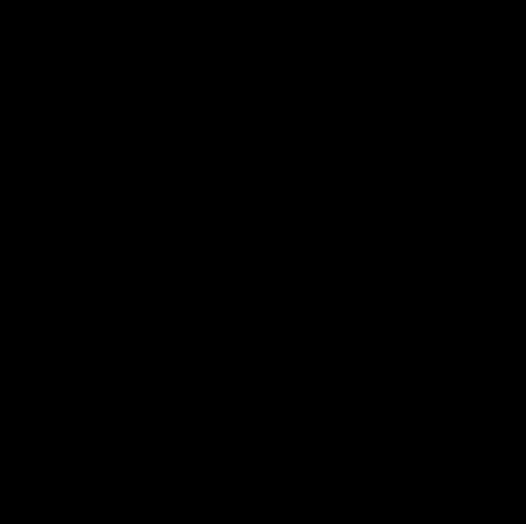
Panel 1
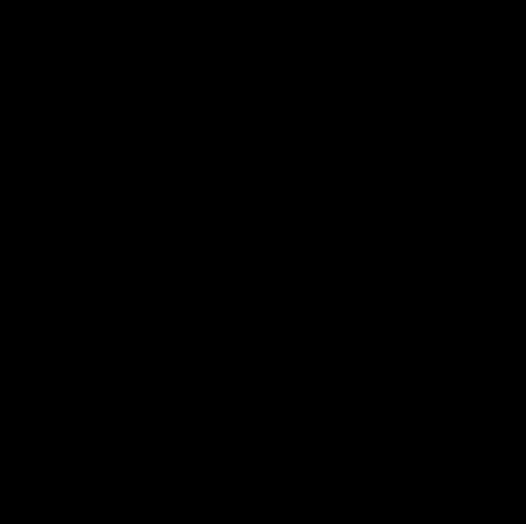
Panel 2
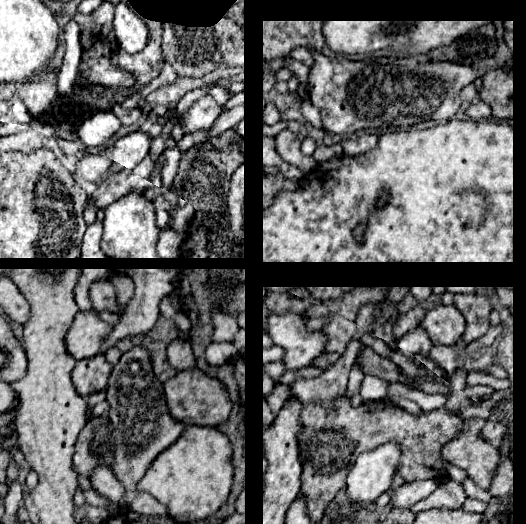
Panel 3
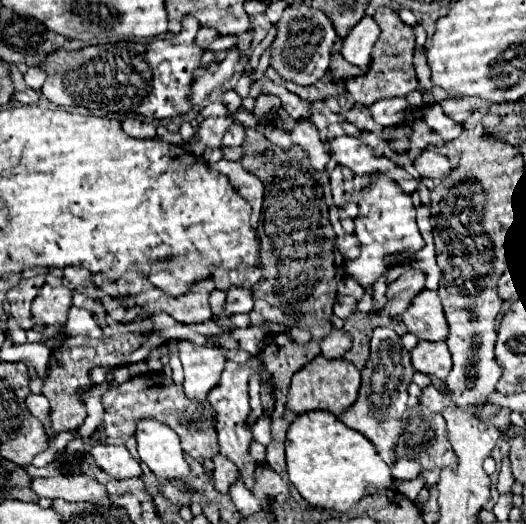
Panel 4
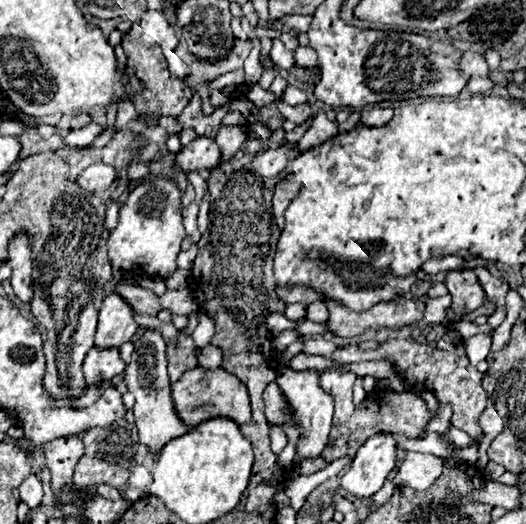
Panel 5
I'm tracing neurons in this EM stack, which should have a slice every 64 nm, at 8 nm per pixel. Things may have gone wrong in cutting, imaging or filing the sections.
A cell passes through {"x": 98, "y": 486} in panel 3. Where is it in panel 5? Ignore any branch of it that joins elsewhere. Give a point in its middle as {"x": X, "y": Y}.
{"x": 140, "y": 478}

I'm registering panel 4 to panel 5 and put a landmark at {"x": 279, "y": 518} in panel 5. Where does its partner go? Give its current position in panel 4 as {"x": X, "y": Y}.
{"x": 257, "y": 508}

